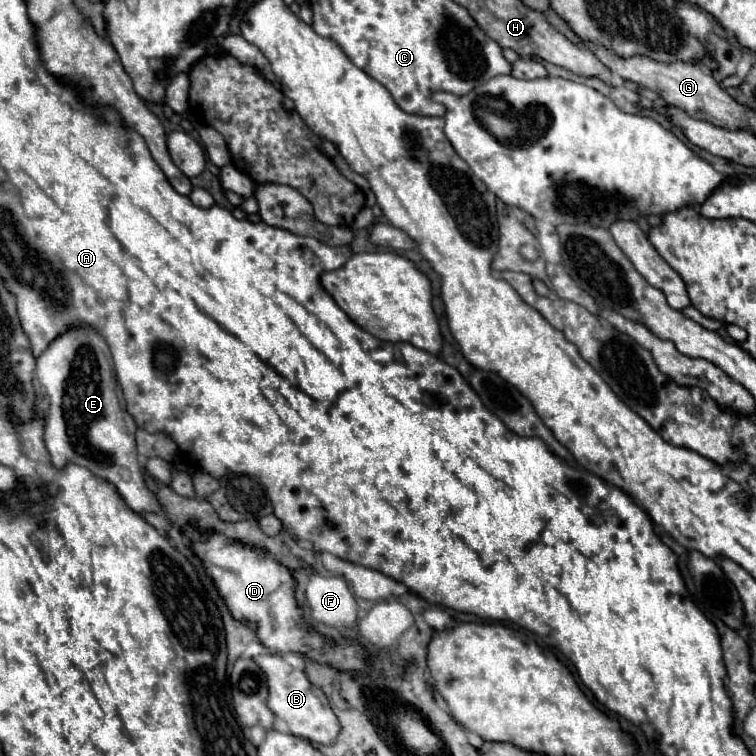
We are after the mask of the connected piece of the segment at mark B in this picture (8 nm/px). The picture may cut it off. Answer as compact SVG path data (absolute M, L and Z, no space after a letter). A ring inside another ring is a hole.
M265 654L257 656L255 662L261 666L261 670L267 674L269 682L269 708L275 712L275 716L285 722L287 730L299 738L305 738L309 742L317 742L323 746L331 746L337 742L337 736L341 732L341 724L335 716L335 712L329 706L327 696L323 694L321 688L309 682L303 670L293 668L283 660L279 654Z

